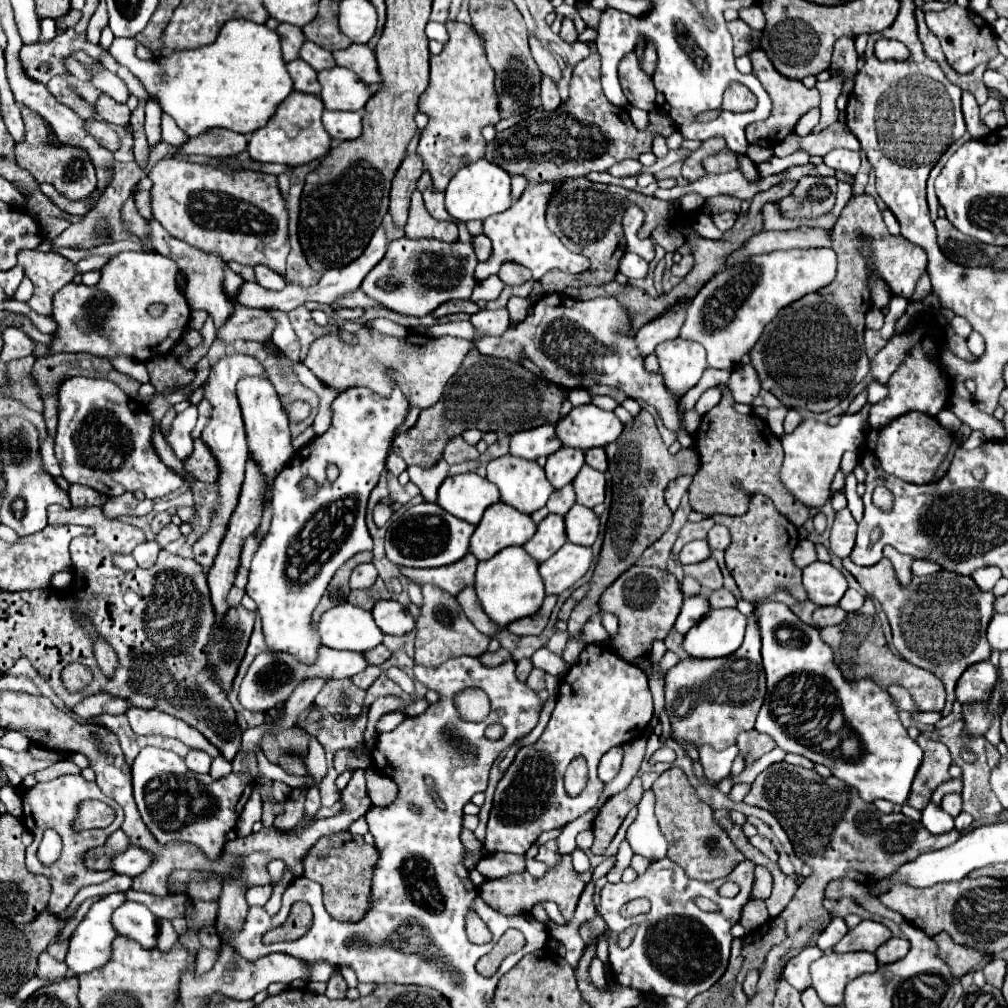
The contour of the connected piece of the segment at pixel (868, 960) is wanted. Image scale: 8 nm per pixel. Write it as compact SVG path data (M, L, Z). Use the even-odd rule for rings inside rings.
M832 952L812 962L812 988L818 992L826 1006L838 1006L844 1000L846 984L860 974L874 972L876 968L878 960L872 952Z

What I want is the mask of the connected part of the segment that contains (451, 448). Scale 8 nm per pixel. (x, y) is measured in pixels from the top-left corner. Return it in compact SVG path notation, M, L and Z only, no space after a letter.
M454 436L446 450L444 450L444 460L452 466L452 464L460 464L464 460L476 460L480 456L480 452L476 450L476 446L468 444L462 436Z

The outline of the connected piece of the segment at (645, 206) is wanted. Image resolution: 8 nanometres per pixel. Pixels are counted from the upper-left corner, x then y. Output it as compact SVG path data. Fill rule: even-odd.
M584 176L562 180L562 184L558 186L558 192L554 192L554 196L548 202L546 224L562 240L562 244L568 250L586 256L592 262L592 266L590 266L590 270L586 270L578 276L570 276L570 274L560 272L560 270L550 270L546 274L546 280L540 280L546 294L562 292L568 286L604 284L604 282L614 280L614 276L618 272L620 256L624 256L624 250L626 250L622 218L624 218L626 208L630 204L638 204L646 214L646 220L644 220L642 228L638 230L638 236L648 238L650 232L656 226L670 224L670 220L674 218L674 208L672 208L670 202L664 202L664 200L658 200L658 198L652 198L652 196L644 196L640 192L626 190L626 188L620 188L620 186L596 184L596 182L590 182Z

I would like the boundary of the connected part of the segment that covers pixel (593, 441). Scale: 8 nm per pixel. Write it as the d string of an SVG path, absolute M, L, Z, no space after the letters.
M594 404L572 408L558 424L556 436L562 446L590 450L594 446L606 446L614 442L622 432L622 422L614 412L600 410Z

